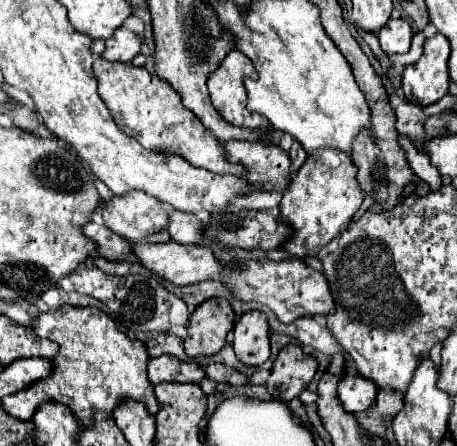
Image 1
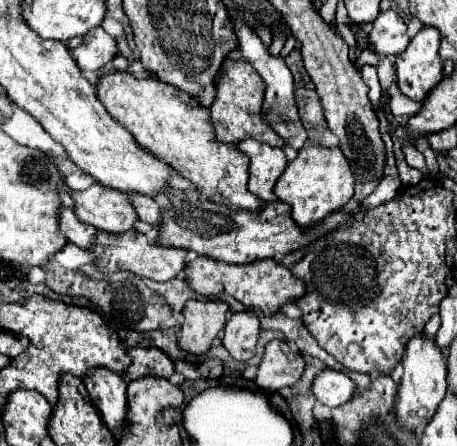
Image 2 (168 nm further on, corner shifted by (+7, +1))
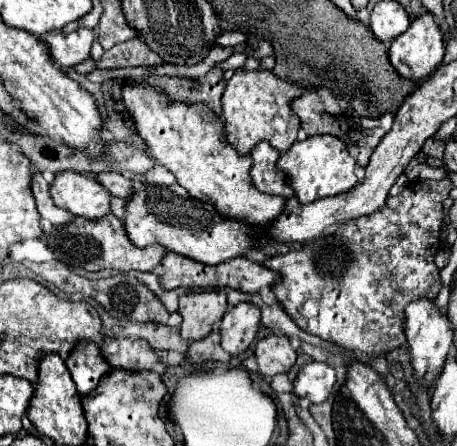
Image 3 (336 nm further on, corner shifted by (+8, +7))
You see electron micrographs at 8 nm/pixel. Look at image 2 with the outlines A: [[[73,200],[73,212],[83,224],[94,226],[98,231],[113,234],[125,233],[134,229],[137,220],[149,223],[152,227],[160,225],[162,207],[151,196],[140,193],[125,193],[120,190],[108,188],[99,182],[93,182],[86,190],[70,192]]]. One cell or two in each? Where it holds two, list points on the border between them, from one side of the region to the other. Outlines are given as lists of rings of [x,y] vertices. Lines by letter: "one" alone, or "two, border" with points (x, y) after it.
A: two, border (126, 193), (125, 195), (135, 210), (138, 219)

